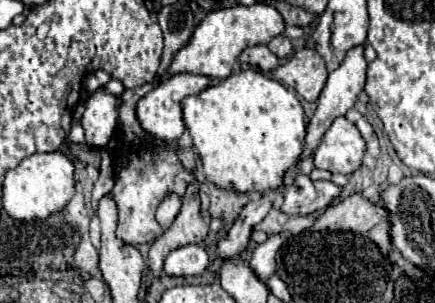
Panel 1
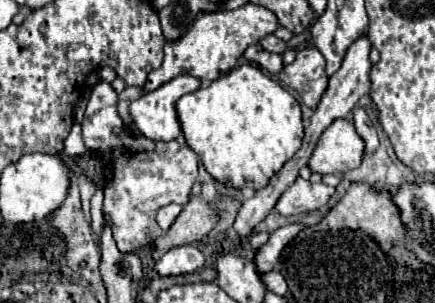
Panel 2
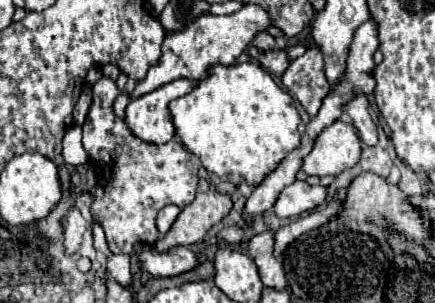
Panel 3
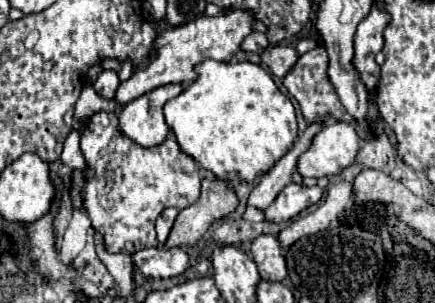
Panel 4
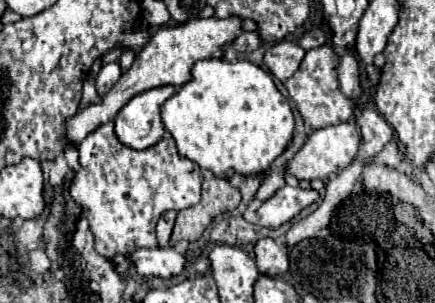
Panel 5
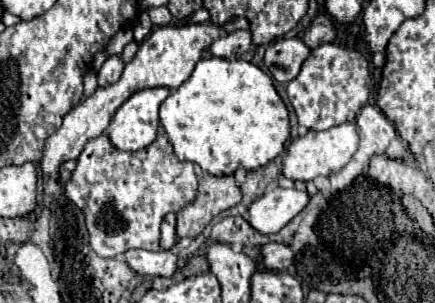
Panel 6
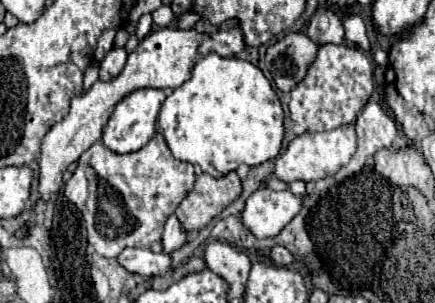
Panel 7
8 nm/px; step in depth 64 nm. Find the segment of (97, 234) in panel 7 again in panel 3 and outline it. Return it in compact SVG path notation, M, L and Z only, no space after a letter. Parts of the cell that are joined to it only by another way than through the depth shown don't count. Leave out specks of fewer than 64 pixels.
M102 76L94 86L94 102L88 112L88 118L82 126L82 144L84 150L88 152L90 162L94 162L100 170L100 178L96 188L92 190L92 218L96 224L100 224L106 232L108 246L114 254L138 254L140 250L154 246L158 240L158 230L156 230L156 214L168 206L174 204L178 208L184 208L192 204L196 198L196 188L198 188L198 166L194 162L194 156L180 144L178 138L172 138L170 142L158 146L158 144L148 144L132 136L132 132L126 128L124 120L116 118L112 112L112 102L120 94L116 82L110 76Z

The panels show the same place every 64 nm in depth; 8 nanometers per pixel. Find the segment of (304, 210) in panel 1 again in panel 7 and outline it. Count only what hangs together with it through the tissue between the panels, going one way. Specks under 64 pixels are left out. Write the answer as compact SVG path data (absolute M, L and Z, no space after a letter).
M260 188L244 204L240 214L242 224L256 238L272 238L276 236L302 208L302 198L284 192L274 192L268 188Z

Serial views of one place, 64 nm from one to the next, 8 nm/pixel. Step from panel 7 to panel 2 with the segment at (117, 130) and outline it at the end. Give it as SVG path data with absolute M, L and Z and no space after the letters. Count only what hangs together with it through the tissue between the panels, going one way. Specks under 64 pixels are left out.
M176 76L168 84L142 94L130 104L132 126L150 140L170 142L180 136L180 122L176 116L176 100L188 92L200 88L200 80L194 76Z

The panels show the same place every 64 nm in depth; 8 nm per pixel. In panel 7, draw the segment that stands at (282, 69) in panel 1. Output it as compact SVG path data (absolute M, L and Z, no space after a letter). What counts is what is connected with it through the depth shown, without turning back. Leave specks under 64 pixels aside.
M336 44L320 46L308 76L290 92L290 118L308 132L326 132L344 124L352 124L374 92L372 60L356 50Z

